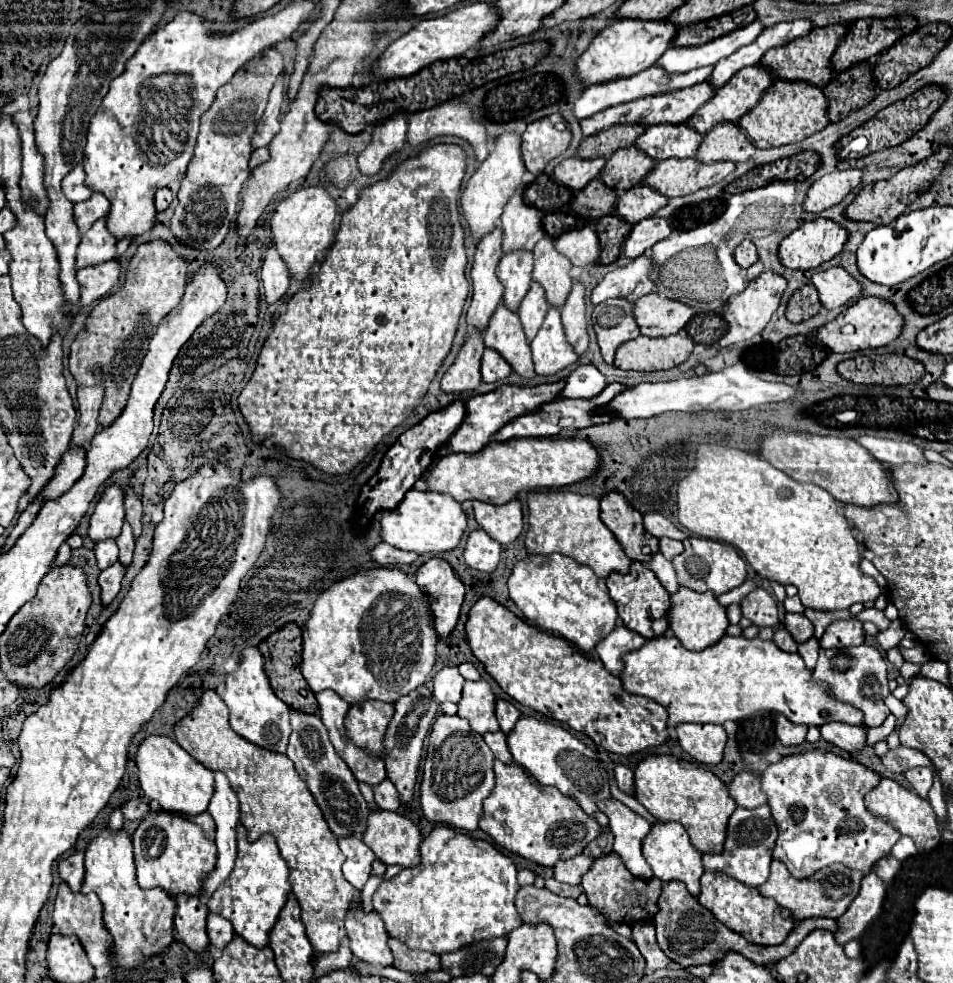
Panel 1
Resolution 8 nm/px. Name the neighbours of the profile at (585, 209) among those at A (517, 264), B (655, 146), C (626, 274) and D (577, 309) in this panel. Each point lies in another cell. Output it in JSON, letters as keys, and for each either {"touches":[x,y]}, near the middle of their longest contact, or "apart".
{"A":"apart","B":"apart","C":"apart","D":"apart"}

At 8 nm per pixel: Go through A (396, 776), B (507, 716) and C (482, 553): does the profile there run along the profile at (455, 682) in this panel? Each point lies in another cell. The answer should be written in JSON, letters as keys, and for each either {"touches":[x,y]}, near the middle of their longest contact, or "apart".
{"A":{"touches":[434,697]},"B":"apart","C":"apart"}

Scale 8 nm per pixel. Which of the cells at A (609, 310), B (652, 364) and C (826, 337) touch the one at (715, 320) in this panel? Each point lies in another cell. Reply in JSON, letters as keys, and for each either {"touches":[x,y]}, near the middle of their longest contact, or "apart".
{"A":"apart","B":{"touches":[690,337]},"C":"apart"}

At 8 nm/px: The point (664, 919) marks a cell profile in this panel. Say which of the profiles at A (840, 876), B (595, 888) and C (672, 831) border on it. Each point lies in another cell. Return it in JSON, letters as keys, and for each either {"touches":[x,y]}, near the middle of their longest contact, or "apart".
{"A":{"touches":[817,916]},"B":{"touches":[657,902]},"C":{"touches":[684,884]}}

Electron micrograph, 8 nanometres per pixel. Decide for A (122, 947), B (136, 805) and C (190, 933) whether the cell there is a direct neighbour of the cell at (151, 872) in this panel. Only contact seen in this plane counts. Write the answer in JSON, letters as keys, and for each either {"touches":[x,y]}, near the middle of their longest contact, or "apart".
{"A":{"touches":[136,875]},"B":{"touches":[147,814]},"C":{"touches":[187,893]}}

